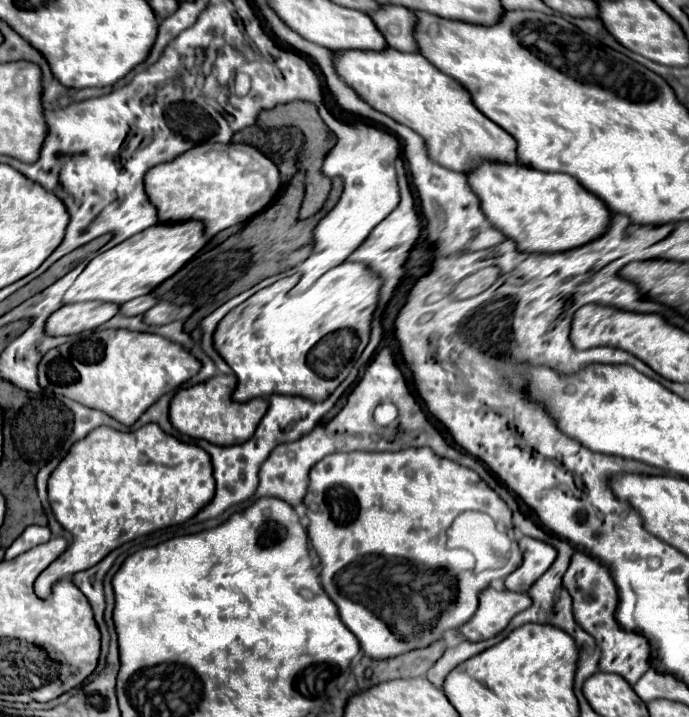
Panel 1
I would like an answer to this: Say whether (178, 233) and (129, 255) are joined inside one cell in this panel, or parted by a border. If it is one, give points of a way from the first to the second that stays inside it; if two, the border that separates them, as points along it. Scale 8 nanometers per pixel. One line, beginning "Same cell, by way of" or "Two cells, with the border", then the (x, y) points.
Same cell, by way of (154, 236), (131, 252)

